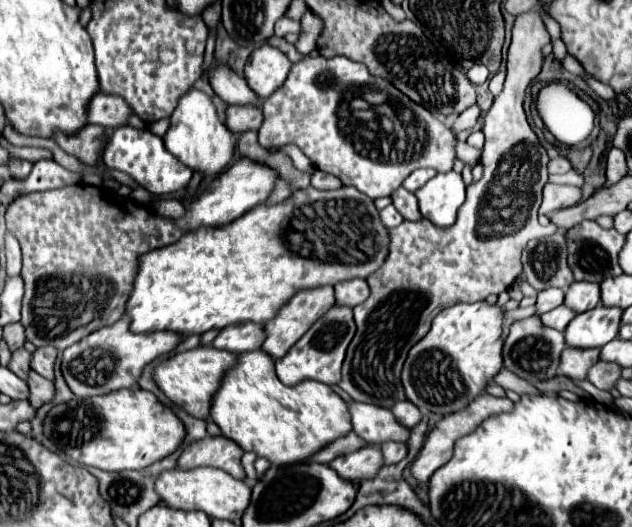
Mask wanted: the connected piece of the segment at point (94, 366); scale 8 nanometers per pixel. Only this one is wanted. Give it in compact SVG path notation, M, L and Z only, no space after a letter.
M123 315L113 325L97 329L91 335L77 341L75 345L67 347L63 351L61 371L63 371L67 385L77 397L105 395L105 393L119 391L125 387L135 387L145 365L149 365L153 359L165 353L171 353L183 339L185 335L169 330L133 333L129 329L129 315Z

